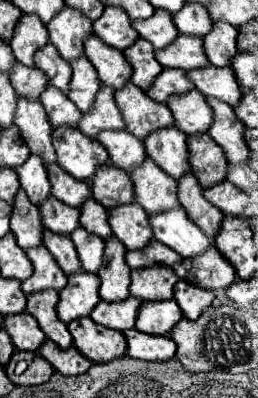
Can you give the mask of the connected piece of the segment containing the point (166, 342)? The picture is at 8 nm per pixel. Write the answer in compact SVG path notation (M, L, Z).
M127 329L123 333L127 339L127 355L143 361L167 361L175 355L177 345L165 335L155 337L149 333L139 333L137 329Z

